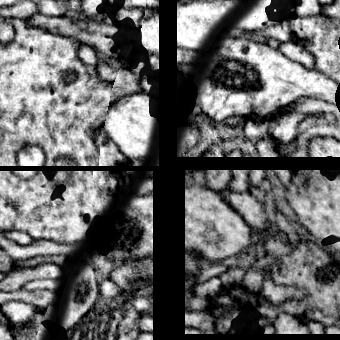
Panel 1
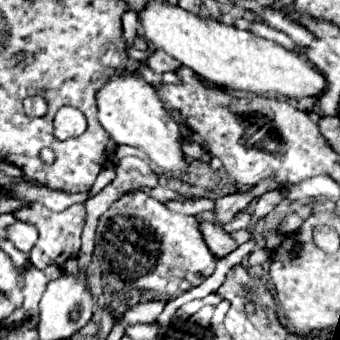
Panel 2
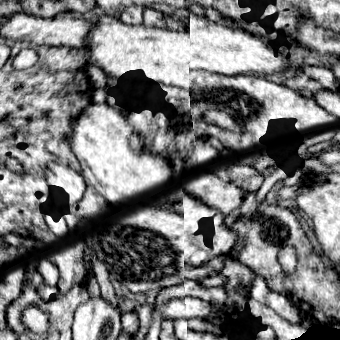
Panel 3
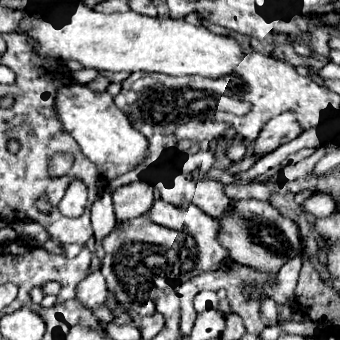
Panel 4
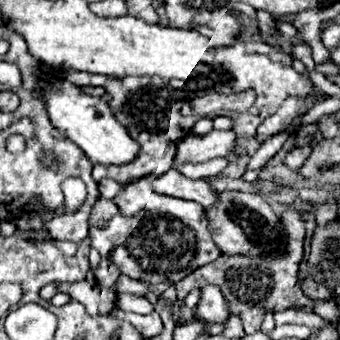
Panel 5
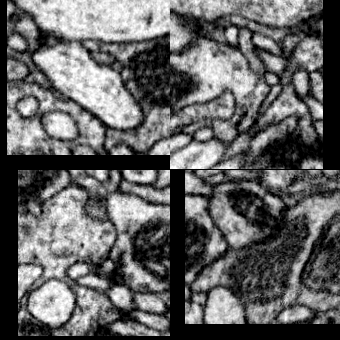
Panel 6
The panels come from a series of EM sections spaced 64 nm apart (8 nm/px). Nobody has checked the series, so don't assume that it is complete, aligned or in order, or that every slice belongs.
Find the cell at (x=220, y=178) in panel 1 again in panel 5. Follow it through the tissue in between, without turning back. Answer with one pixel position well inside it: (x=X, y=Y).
(x=282, y=122)

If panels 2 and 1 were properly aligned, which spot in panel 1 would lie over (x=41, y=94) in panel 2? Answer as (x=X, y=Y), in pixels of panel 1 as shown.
(x=27, y=146)

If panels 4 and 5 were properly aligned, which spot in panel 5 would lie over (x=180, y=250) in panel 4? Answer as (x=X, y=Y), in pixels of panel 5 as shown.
(x=179, y=247)

